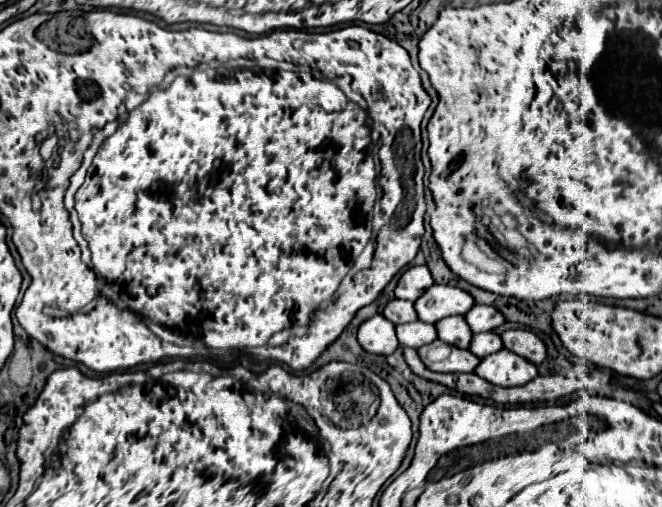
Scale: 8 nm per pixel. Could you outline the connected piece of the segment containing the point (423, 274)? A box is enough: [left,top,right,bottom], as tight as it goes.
[394,266,434,302]

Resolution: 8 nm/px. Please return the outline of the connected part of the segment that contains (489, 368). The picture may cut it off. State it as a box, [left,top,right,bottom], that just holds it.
[474,352,538,386]

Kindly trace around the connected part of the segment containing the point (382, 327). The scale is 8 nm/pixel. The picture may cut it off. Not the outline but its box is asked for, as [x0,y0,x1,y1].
[358,314,398,354]

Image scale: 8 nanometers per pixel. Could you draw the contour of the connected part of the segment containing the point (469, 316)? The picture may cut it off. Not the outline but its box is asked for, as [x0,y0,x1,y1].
[464,304,504,332]

